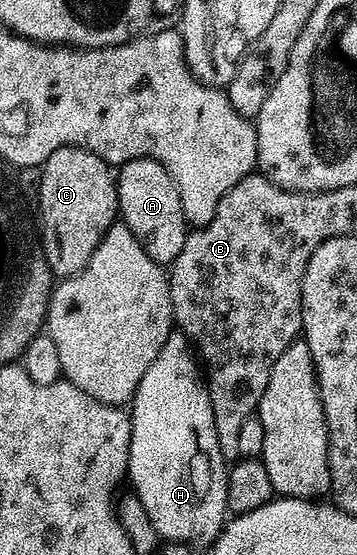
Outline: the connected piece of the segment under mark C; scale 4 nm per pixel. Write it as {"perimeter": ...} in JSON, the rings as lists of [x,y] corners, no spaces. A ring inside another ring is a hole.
{"perimeter":[[[58,148],[46,159],[46,163],[41,165],[40,173],[42,177],[38,180],[38,195],[36,201],[38,211],[41,215],[41,245],[42,253],[46,256],[46,261],[51,273],[55,277],[65,278],[74,276],[84,270],[88,258],[100,246],[106,231],[116,223],[118,216],[118,186],[115,173],[111,165],[105,160],[101,160],[96,154],[92,154],[86,148]]]}

